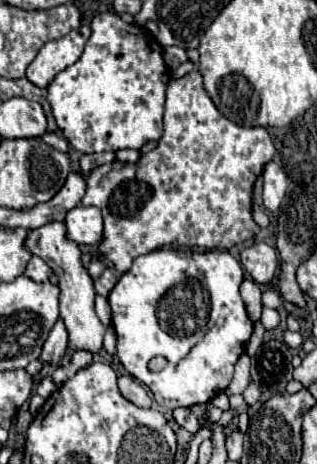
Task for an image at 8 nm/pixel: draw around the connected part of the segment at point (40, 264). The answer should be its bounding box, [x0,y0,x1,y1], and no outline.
[24,255,52,281]

